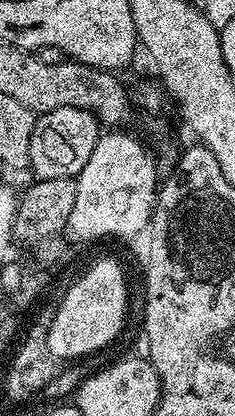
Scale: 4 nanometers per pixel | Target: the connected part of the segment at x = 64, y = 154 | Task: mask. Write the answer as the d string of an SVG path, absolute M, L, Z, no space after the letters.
M63 108L38 115L29 147L29 168L34 172L34 177L37 180L78 177L102 132L103 128L97 117L81 108Z

